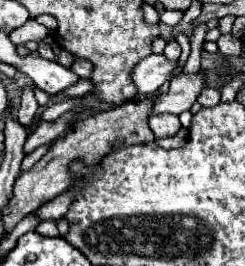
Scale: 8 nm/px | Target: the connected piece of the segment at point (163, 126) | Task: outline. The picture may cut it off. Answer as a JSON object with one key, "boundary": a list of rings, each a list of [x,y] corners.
{"boundary":[[[157,114],[149,118],[149,128],[153,130],[155,138],[169,138],[175,136],[181,128],[181,122],[175,114]]]}

